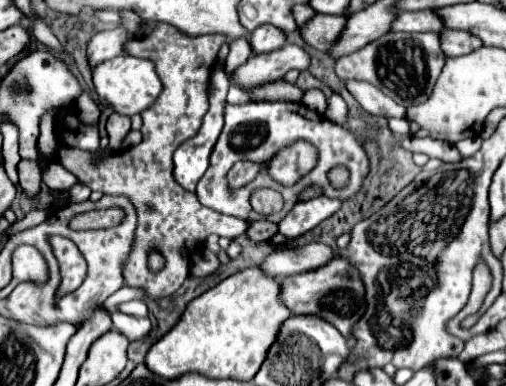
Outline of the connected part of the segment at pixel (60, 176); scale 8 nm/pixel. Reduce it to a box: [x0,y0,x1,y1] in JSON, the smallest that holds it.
[42,160,76,190]

